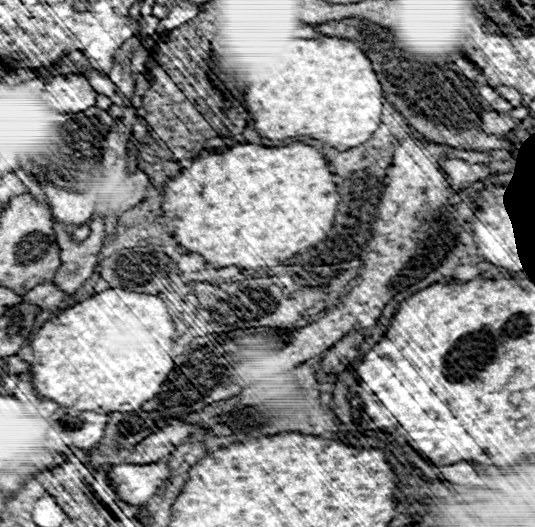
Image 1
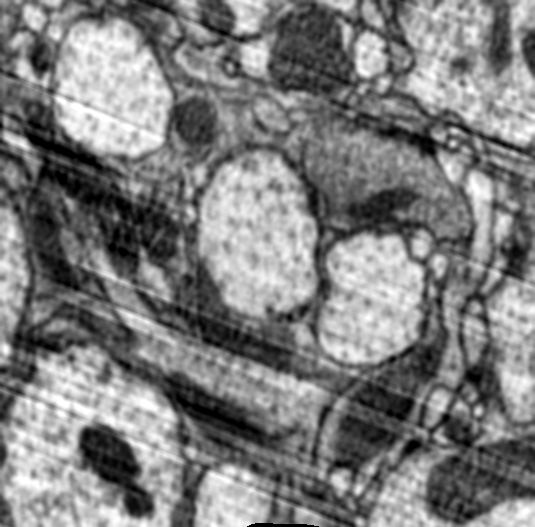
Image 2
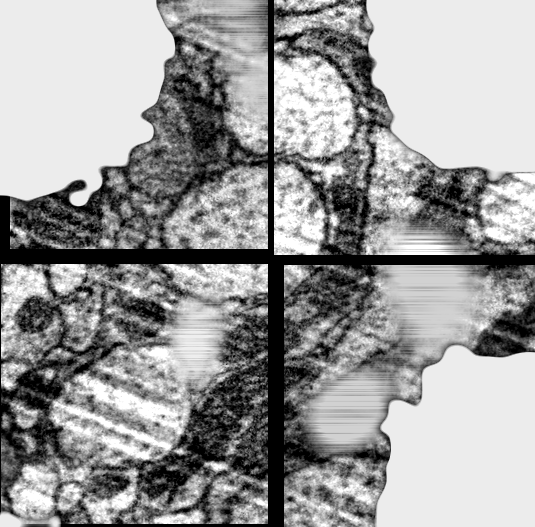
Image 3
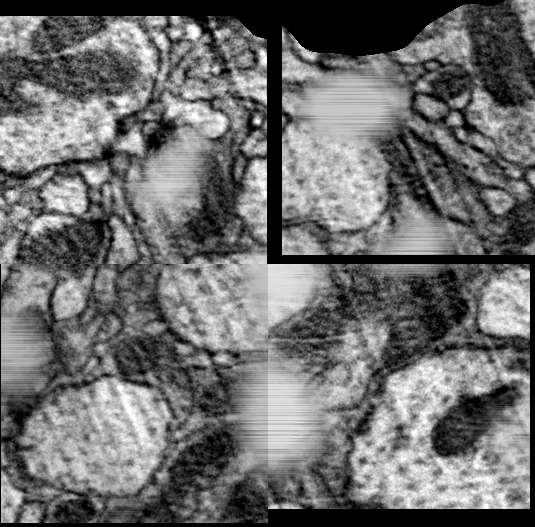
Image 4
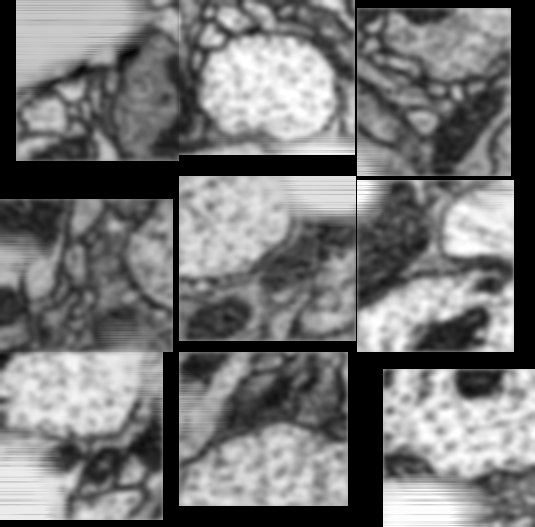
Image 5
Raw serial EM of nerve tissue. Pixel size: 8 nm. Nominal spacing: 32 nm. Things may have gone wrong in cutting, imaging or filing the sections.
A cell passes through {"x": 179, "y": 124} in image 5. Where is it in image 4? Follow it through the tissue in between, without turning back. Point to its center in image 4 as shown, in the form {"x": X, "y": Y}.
{"x": 185, "y": 207}

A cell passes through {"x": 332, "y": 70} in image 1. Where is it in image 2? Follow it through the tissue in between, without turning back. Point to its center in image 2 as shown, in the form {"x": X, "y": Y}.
{"x": 373, "y": 312}

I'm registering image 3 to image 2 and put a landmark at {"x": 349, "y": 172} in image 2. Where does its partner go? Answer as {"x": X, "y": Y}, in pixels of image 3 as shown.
{"x": 172, "y": 147}

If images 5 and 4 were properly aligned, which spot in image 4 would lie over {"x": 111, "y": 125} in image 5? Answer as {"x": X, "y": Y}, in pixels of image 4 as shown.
{"x": 129, "y": 211}

